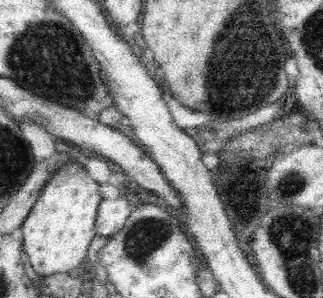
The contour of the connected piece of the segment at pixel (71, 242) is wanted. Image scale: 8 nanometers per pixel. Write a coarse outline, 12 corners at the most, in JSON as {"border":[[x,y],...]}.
{"border":[[72,162],[41,188],[21,249],[40,277],[84,275],[98,184]]}

